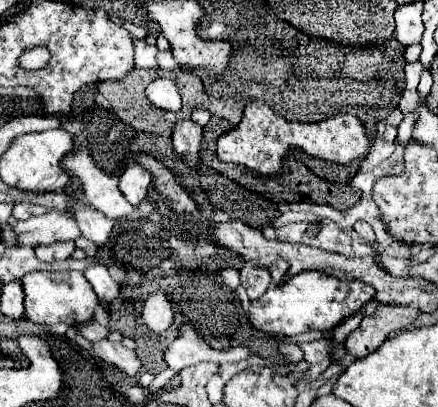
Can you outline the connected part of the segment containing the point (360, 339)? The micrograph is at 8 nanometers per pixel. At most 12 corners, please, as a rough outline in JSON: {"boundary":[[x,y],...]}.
{"boundary":[[379,306],[349,334],[345,348],[363,358],[391,332],[405,330],[419,310]]}

